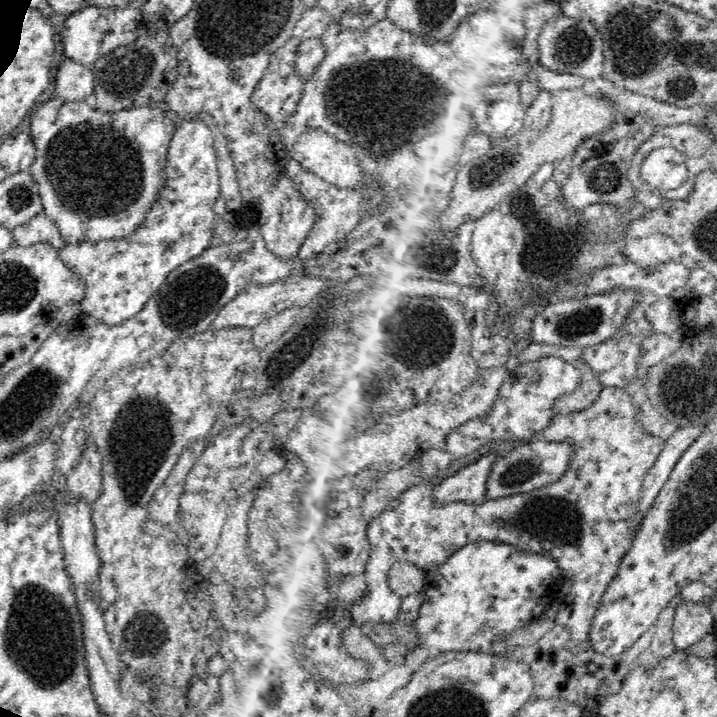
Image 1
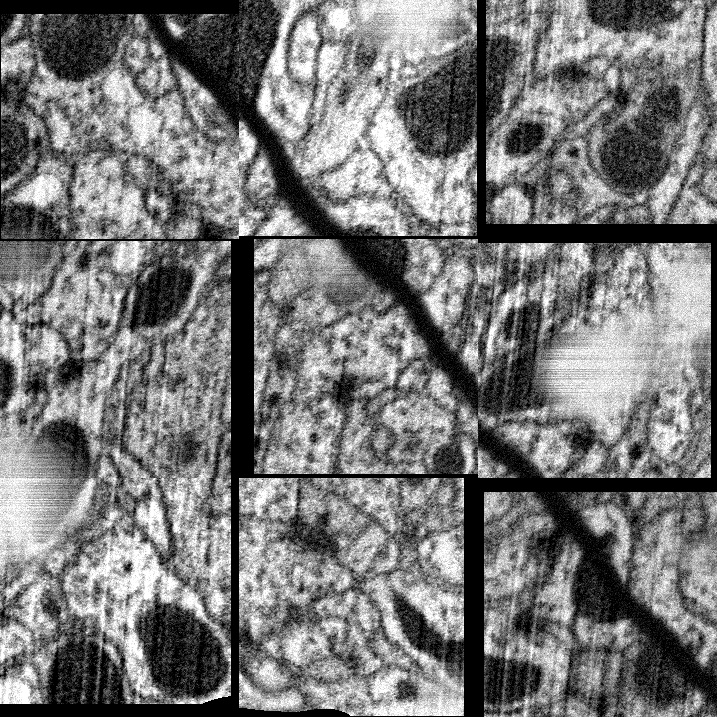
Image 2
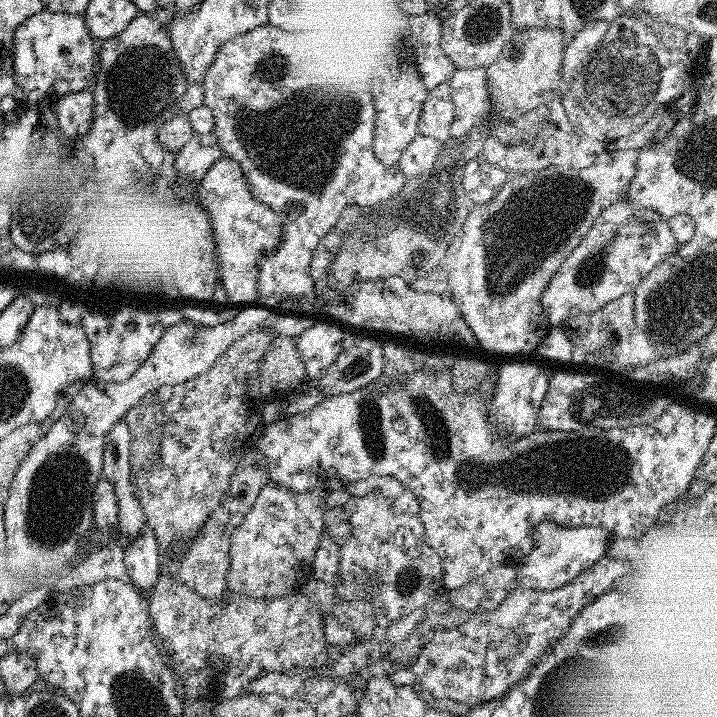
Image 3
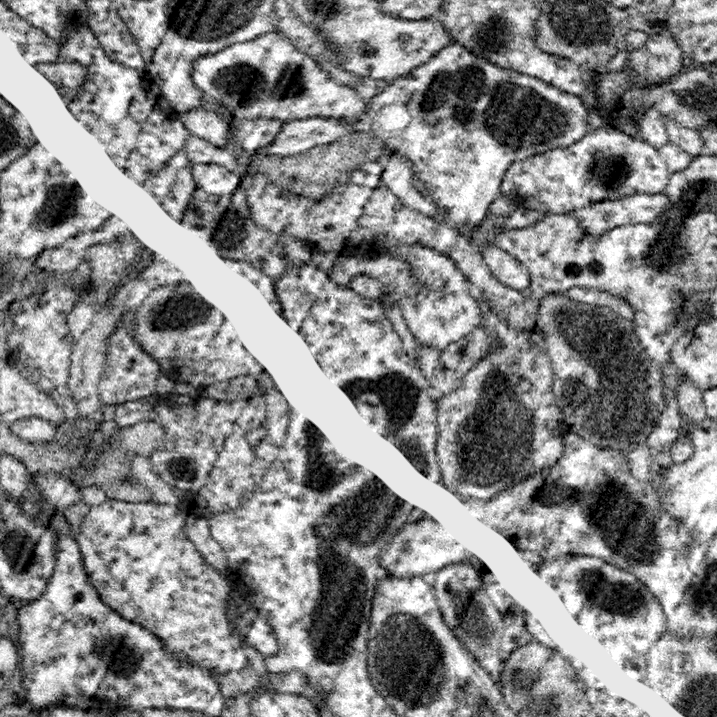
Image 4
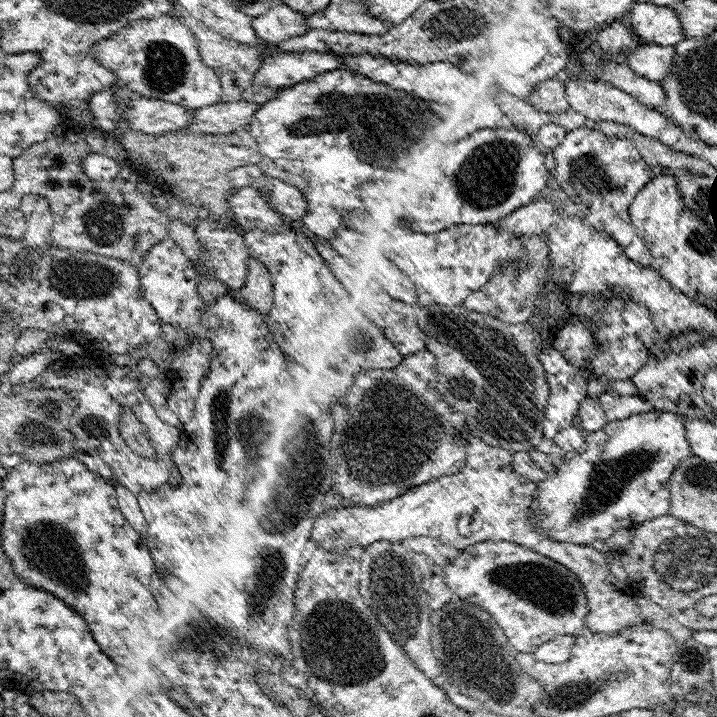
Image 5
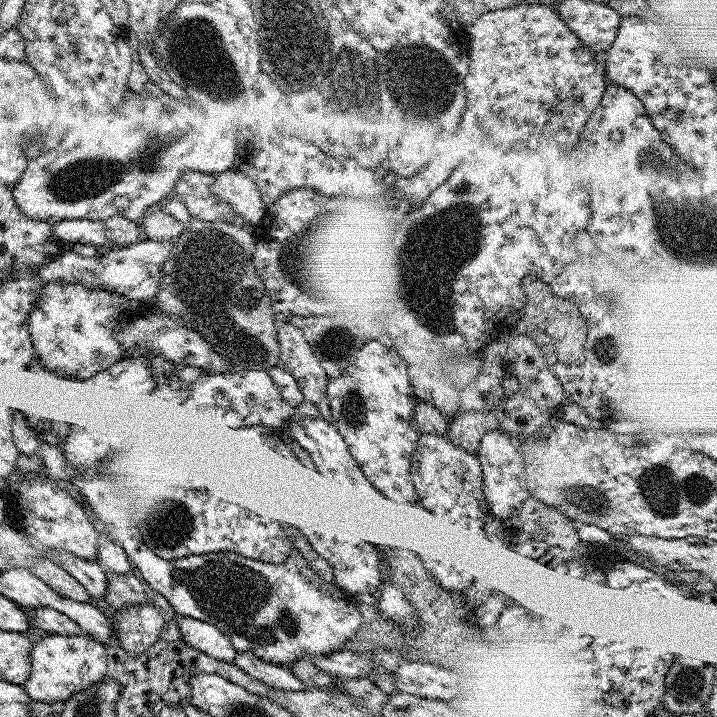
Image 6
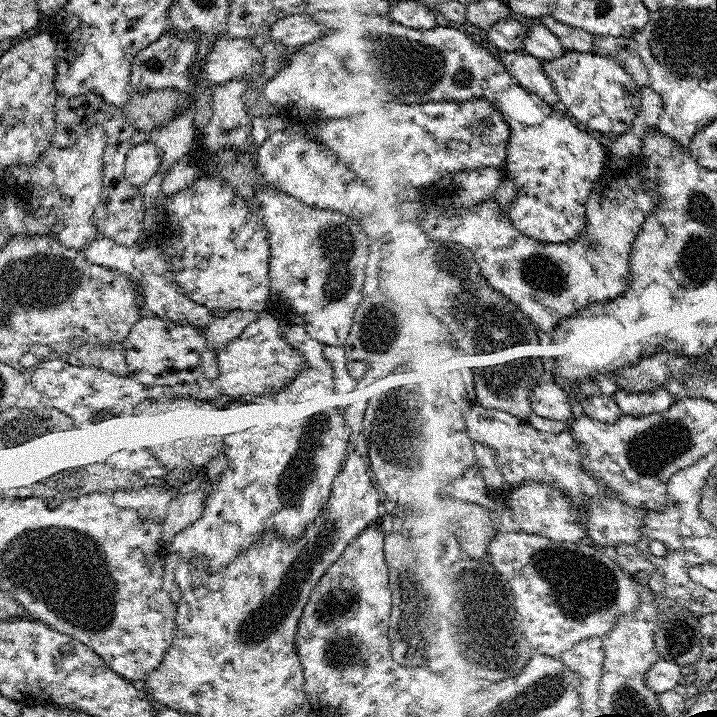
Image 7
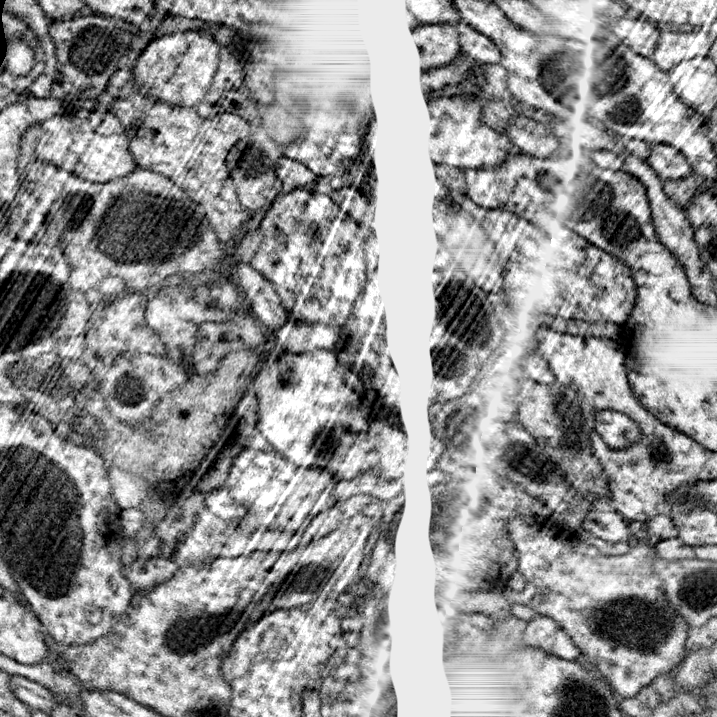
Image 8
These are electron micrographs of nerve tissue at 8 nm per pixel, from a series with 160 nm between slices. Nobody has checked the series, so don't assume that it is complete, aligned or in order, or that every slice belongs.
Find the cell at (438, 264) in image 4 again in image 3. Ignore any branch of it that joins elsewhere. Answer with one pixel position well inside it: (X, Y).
(319, 345)

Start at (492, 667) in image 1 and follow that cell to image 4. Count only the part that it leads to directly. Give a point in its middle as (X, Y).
(77, 652)

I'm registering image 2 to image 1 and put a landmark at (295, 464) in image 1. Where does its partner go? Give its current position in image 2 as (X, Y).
(358, 383)

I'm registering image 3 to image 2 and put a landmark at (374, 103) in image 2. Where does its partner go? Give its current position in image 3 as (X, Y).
(448, 215)

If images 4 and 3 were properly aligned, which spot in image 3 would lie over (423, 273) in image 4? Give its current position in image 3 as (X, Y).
(279, 363)

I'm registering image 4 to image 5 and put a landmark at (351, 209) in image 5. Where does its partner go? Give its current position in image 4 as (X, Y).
(481, 192)

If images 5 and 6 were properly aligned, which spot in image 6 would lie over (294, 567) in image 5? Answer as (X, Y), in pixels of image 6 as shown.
(450, 166)

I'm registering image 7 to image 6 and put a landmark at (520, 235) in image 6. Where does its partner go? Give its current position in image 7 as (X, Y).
(241, 499)

